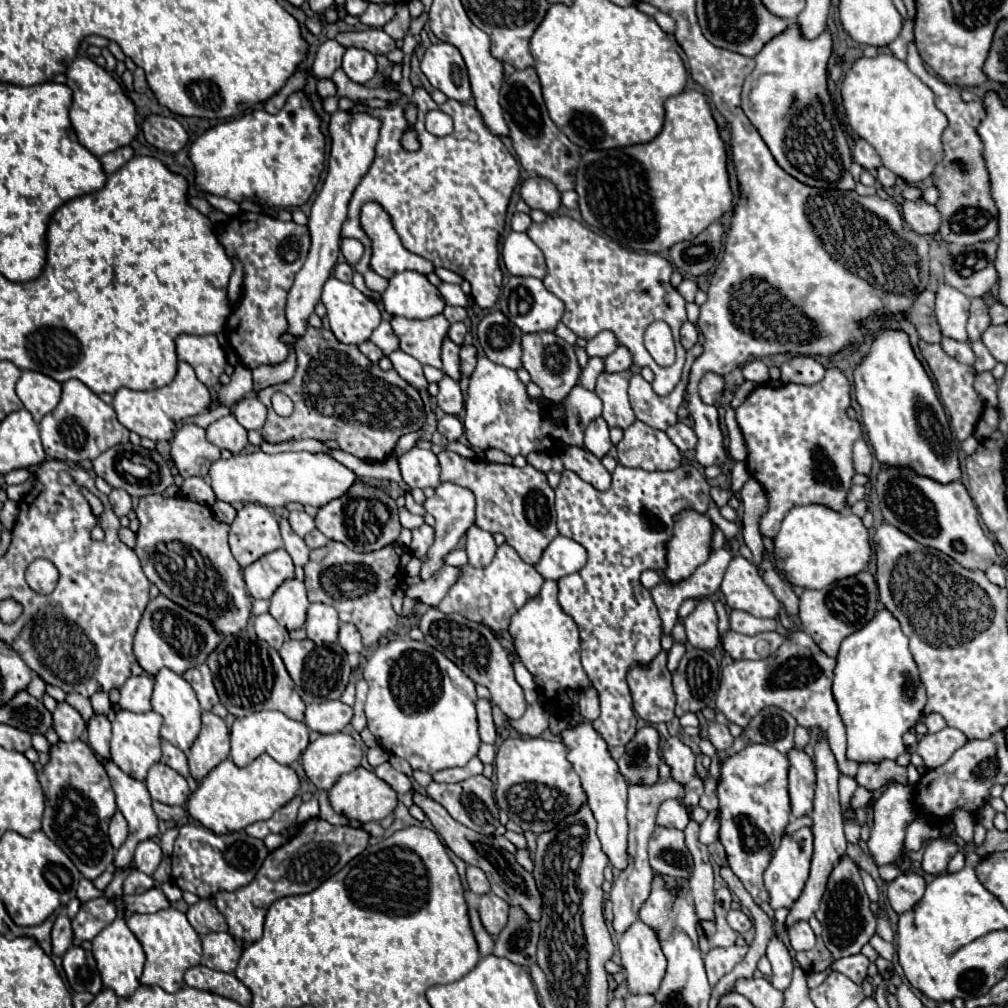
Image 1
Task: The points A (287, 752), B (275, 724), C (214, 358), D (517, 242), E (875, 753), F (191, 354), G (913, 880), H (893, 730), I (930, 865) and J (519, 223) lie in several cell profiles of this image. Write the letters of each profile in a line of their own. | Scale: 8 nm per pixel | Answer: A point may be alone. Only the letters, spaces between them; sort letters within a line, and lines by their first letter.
A B
C F
D
E H
G
I
J

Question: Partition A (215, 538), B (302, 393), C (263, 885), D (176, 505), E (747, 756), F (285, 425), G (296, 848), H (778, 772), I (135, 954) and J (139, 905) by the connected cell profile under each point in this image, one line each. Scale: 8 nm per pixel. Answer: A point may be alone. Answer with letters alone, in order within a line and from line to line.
A D
B F
C G
E H
I
J

